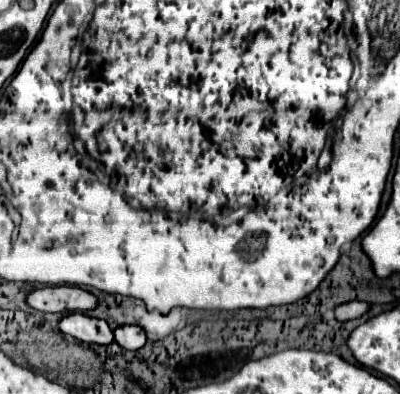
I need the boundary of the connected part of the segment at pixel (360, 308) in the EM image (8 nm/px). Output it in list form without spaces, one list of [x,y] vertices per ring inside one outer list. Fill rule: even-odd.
[[[350,301],[350,303],[344,303],[340,307],[336,307],[336,319],[338,321],[350,321],[350,319],[358,319],[362,317],[372,305],[370,303],[364,303],[364,301]]]

